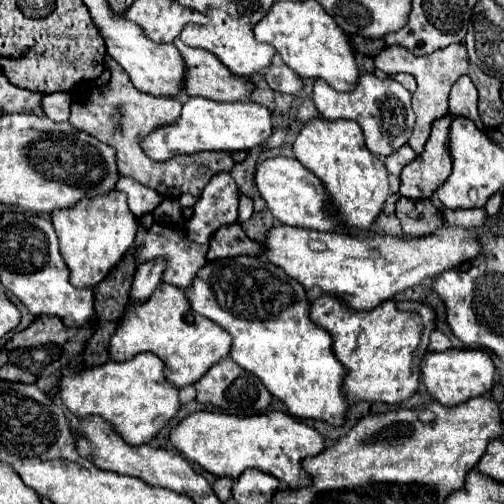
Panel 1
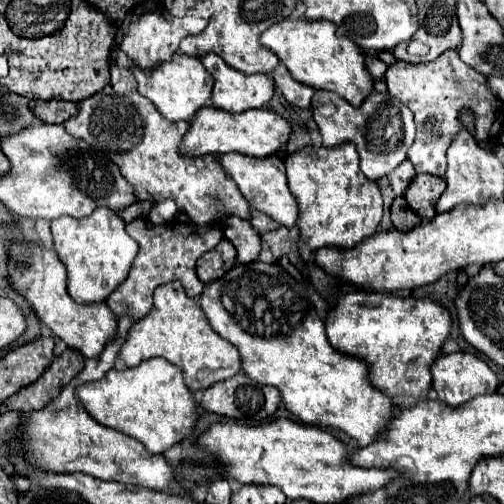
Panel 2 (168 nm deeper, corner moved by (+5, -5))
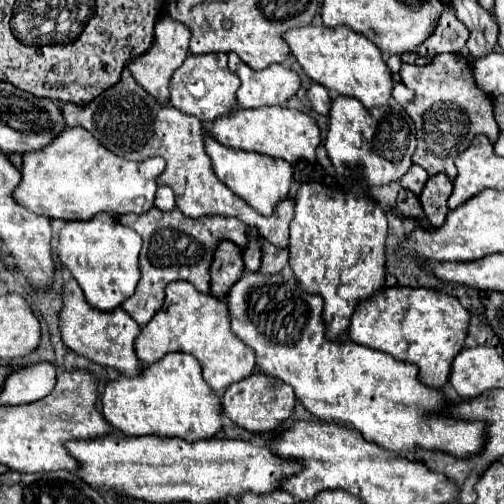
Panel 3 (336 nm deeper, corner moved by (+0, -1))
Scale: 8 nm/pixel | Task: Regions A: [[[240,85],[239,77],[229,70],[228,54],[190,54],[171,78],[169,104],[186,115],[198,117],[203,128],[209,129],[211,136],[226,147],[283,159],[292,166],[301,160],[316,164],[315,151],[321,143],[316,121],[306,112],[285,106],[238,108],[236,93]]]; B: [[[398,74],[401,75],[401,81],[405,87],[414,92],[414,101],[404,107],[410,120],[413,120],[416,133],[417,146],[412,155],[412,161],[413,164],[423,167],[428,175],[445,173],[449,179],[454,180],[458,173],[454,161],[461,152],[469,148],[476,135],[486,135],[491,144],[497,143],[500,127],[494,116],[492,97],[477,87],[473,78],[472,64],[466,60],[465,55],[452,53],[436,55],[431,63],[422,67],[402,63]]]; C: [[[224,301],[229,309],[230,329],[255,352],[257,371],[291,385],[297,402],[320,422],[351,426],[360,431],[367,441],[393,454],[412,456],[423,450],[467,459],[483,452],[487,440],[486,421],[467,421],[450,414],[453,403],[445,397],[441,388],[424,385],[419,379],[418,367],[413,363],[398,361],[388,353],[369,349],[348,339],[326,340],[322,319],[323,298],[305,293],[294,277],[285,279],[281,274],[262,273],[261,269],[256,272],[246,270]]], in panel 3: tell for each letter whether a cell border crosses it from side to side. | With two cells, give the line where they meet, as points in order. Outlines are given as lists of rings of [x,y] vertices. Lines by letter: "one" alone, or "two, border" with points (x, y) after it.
A: two, border (237, 107), (227, 115), (220, 116), (209, 129)
B: one
C: one

